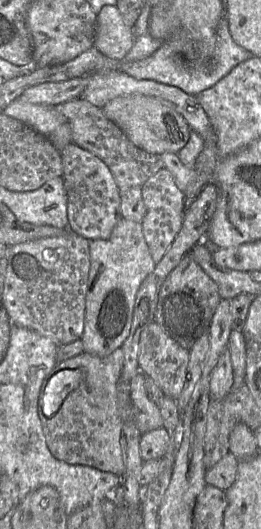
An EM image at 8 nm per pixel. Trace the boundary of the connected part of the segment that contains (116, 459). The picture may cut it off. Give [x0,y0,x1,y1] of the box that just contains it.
[38,348,125,476]

